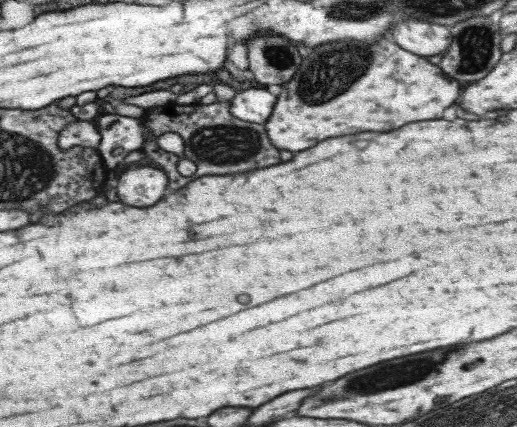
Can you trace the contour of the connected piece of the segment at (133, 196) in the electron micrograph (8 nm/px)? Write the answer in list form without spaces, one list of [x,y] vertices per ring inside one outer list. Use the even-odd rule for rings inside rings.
[[[135,168],[127,170],[119,178],[117,196],[123,204],[145,208],[159,202],[167,188],[167,176],[165,172],[157,168]]]

